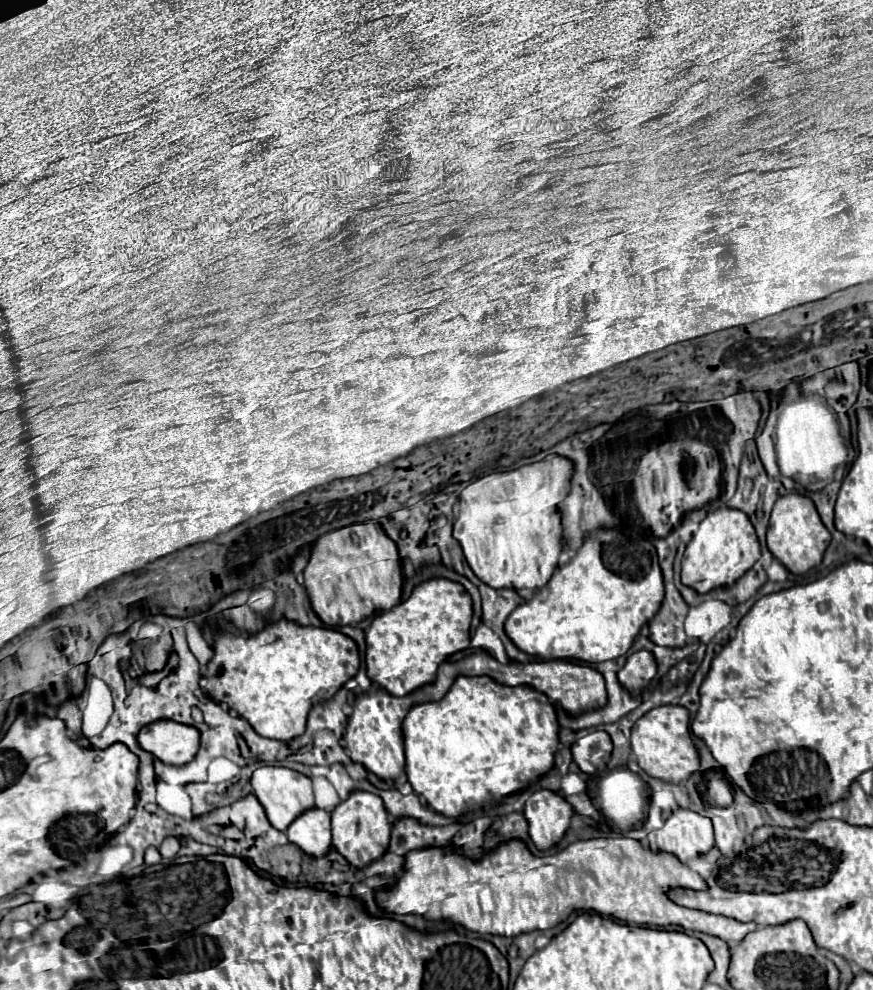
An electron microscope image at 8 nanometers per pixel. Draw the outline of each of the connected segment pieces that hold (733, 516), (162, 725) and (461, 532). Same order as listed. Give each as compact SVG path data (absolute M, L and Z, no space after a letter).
M714 509L700 523L692 541L686 545L682 559L682 583L698 593L708 593L714 587L732 585L760 559L760 543L748 515L740 509Z
M160 719L140 729L138 743L144 751L168 765L184 765L200 749L200 731L192 725Z
M550 453L538 463L512 471L490 473L460 493L460 515L454 521L454 539L460 541L474 575L496 589L536 589L552 577L564 547L558 503L570 493L574 463Z

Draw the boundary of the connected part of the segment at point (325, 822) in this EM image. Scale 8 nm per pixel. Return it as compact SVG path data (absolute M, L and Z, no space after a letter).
M308 809L298 815L286 829L288 839L312 857L322 857L332 847L330 841L330 815L324 809Z

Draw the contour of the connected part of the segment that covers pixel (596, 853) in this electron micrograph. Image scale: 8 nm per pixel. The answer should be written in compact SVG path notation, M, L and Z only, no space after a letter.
M628 837L616 839L588 839L588 841L574 841L566 849L536 857L530 853L522 839L506 839L498 843L492 851L484 853L482 859L472 861L454 851L454 845L442 847L422 847L412 849L404 855L404 869L402 875L396 879L392 887L378 887L374 891L376 905L384 913L392 915L422 915L426 919L448 919L454 923L464 925L466 929L480 933L480 935L504 935L516 937L520 933L536 931L536 929L550 929L560 921L566 921L572 911L596 911L600 915L620 919L626 923L636 925L650 925L650 927L666 927L666 925L680 925L684 929L704 931L716 935L724 941L740 941L746 933L756 929L756 923L742 923L728 919L724 915L712 915L704 911L692 911L680 905L674 905L666 897L668 887L688 887L688 889L704 889L704 879L680 863L678 857L662 851L652 851L642 847L640 841Z

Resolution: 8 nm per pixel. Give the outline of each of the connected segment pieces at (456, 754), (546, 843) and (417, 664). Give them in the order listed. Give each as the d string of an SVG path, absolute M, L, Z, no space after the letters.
M486 675L456 677L450 691L440 701L414 705L408 711L402 729L406 777L414 791L420 793L434 811L446 817L458 817L486 801L522 791L534 777L540 777L554 767L554 755L558 749L558 721L550 699L534 687L508 687Z
M542 789L528 797L524 815L530 825L532 841L540 851L544 851L562 839L570 825L574 809L562 795Z
M434 577L428 581L422 581L414 587L412 595L396 605L390 611L382 611L374 617L370 629L366 631L366 671L368 677L384 687L390 695L402 697L406 693L412 693L414 689L434 681L438 665L450 657L454 651L462 651L470 647L470 619L473 616L472 599L470 593L456 581Z

